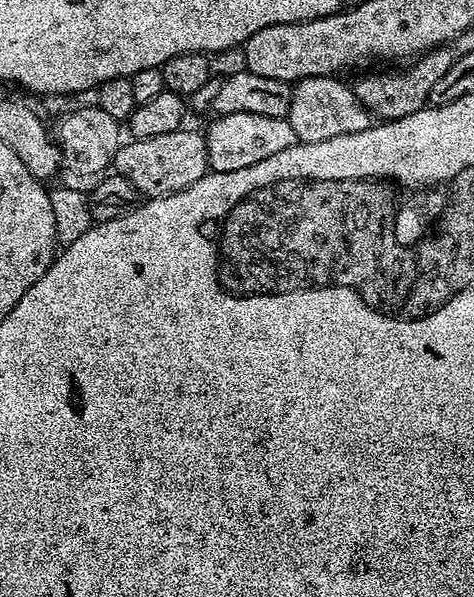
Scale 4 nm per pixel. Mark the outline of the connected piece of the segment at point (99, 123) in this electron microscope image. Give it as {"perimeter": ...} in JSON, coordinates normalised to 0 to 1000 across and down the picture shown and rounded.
{"perimeter":[[[203,174],[173,178],[131,196],[118,223],[118,238],[131,256],[129,310],[143,317],[173,318],[181,298],[217,293],[243,270],[255,245],[253,221],[257,228],[255,206]]]}

